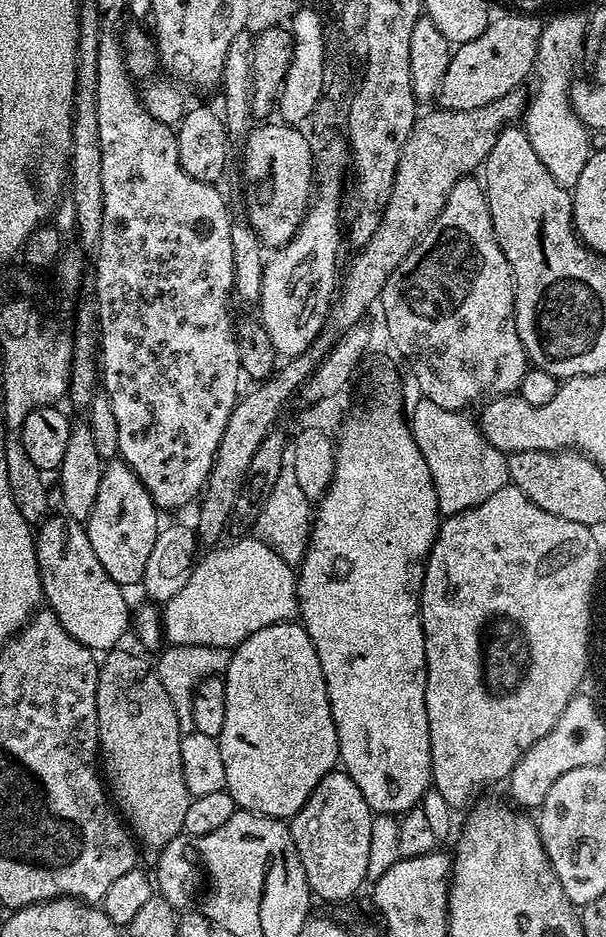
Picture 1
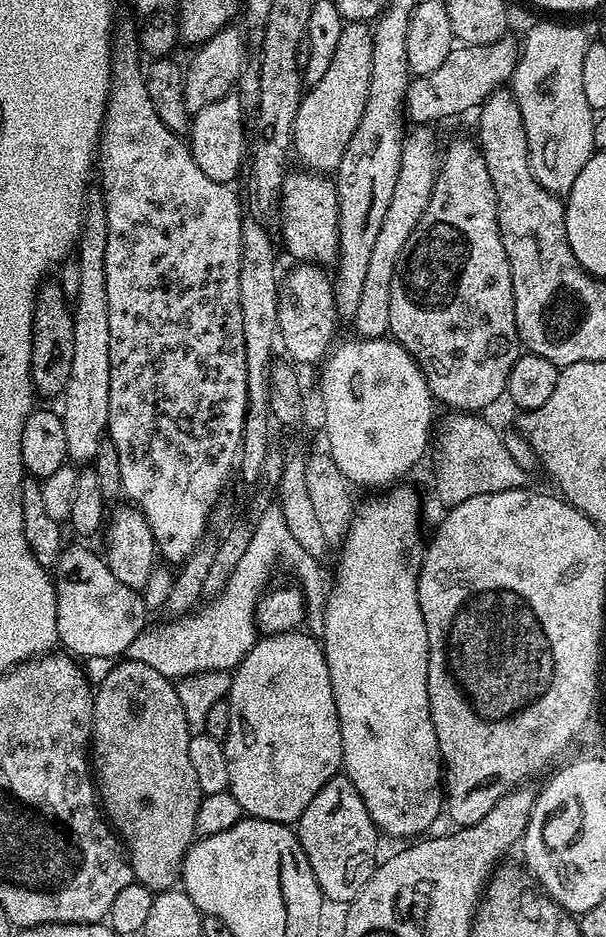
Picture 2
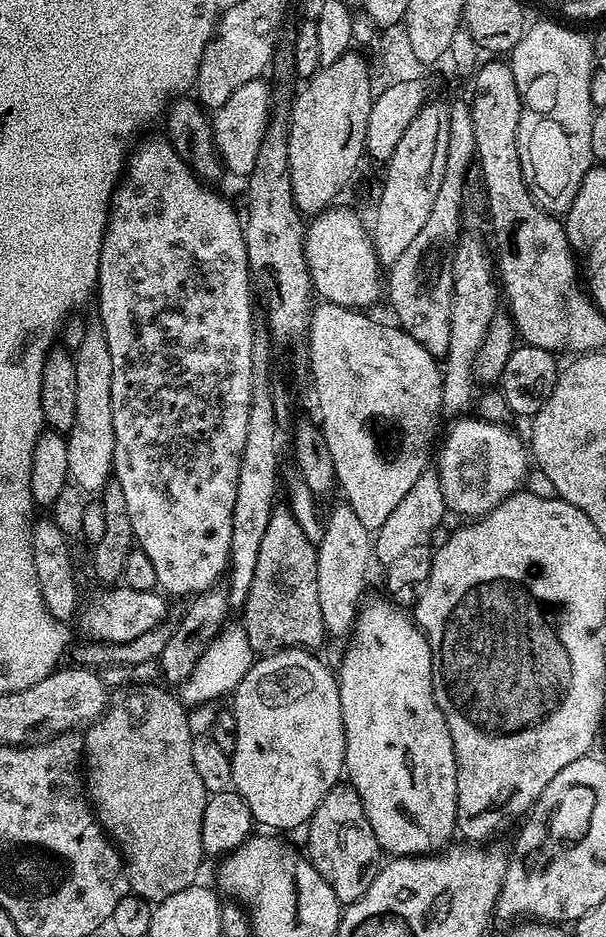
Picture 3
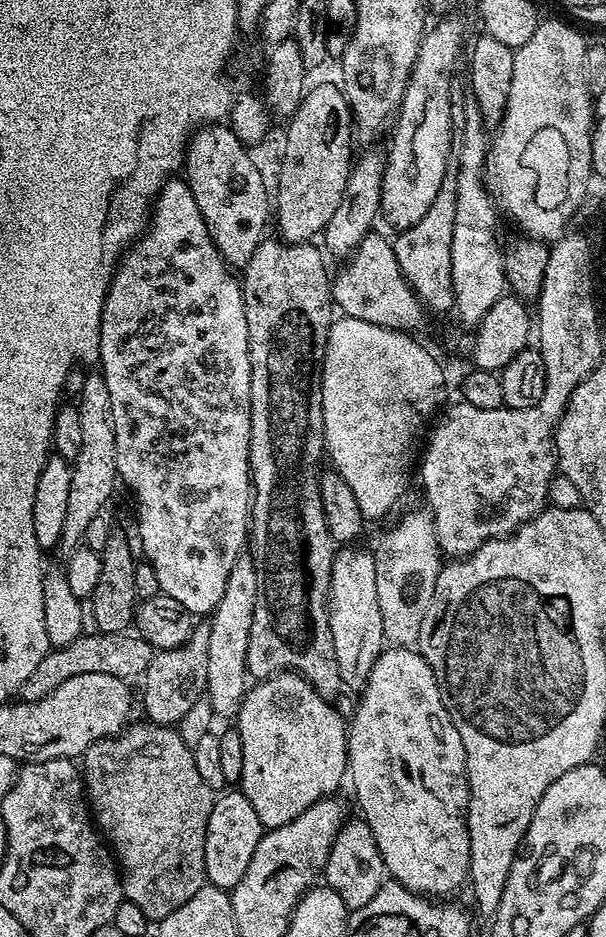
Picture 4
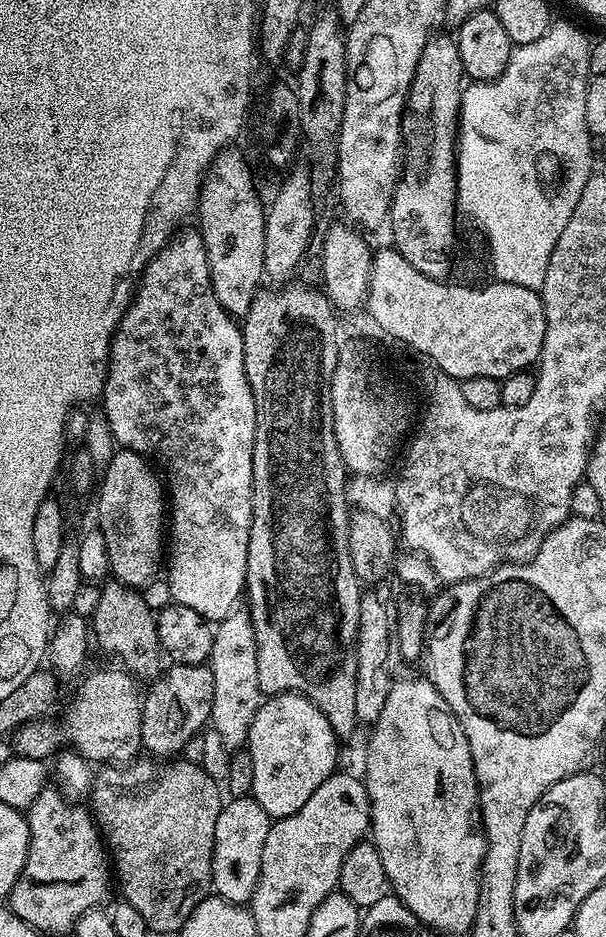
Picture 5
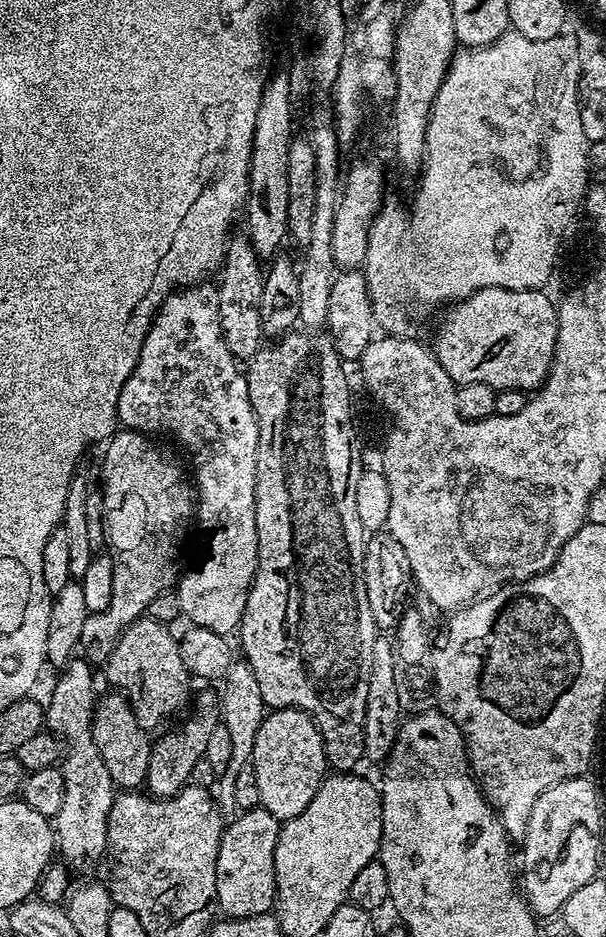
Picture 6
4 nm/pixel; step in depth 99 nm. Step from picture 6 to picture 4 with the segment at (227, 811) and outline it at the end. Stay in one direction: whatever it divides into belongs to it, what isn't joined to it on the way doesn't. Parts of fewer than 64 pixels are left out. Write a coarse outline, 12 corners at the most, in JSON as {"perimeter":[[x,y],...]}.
{"perimeter":[[240,555],[212,613],[206,698],[235,717],[247,696],[246,650],[259,585]]}

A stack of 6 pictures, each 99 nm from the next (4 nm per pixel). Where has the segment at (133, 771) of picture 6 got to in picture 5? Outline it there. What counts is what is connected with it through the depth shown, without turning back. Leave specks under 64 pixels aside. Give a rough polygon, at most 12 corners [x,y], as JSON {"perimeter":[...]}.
{"perimeter":[[115,667],[85,678],[64,716],[20,725],[15,755],[47,761],[65,736],[85,760],[142,752],[142,688]]}

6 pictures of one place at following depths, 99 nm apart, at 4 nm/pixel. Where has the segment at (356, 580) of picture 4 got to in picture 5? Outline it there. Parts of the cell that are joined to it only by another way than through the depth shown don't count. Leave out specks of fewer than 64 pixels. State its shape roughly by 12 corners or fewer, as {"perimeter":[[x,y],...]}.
{"perimeter":[[360,597],[354,710],[376,723],[394,683],[389,605]]}

